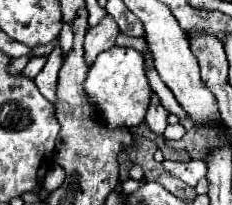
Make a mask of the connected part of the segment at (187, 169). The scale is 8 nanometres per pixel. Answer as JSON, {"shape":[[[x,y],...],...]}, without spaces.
{"shape":[[[191,159],[189,163],[165,161],[165,165],[167,165],[169,173],[173,173],[175,177],[179,177],[181,181],[185,181],[191,187],[195,187],[197,181],[205,175],[205,161],[203,159]]]}

